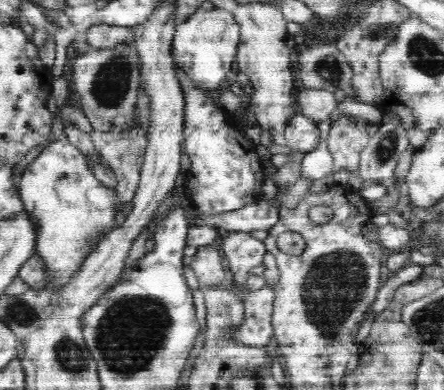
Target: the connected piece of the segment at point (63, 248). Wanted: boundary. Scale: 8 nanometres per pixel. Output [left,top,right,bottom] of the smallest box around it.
[18,131,114,287]

